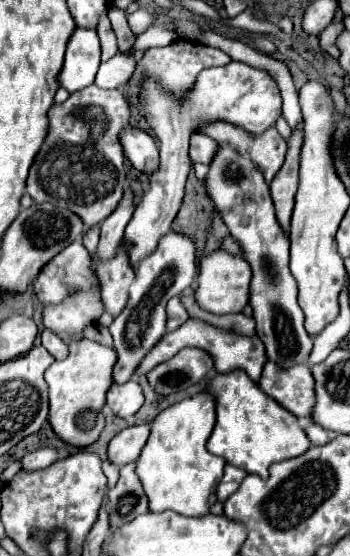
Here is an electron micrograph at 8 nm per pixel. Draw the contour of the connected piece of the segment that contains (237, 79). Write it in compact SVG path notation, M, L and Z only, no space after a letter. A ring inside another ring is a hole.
M232 61L224 67L204 69L190 95L182 101L174 101L172 97L168 97L160 89L156 79L152 81L144 77L142 115L156 131L160 147L160 165L150 175L150 187L136 201L134 215L124 231L124 247L128 253L128 261L134 269L142 259L148 257L148 253L154 253L160 237L164 237L170 231L172 219L180 209L186 177L192 167L192 161L188 157L188 141L190 135L196 131L196 127L222 119L246 129L248 133L262 133L264 129L276 125L280 113L282 113L282 97L276 81L264 69L256 69L240 61Z

